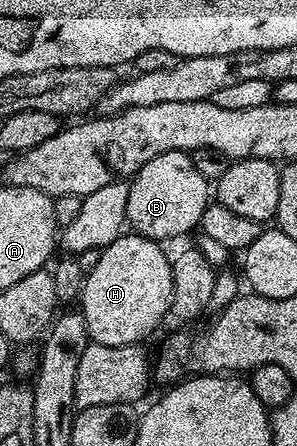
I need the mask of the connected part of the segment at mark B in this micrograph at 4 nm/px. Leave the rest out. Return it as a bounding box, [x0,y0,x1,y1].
[127,152,211,242]

